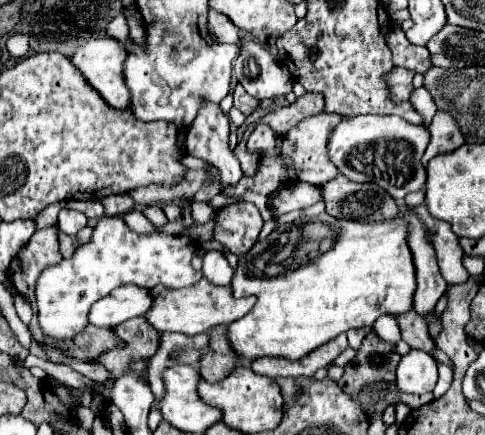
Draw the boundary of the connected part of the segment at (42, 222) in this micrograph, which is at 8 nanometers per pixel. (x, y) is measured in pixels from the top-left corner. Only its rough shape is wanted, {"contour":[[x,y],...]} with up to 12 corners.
{"contour":[[64,202],[46,207],[40,217],[36,217],[38,229],[58,225],[59,211]]}

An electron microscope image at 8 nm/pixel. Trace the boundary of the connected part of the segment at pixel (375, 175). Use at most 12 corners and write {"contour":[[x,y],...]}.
{"contour":[[356,115],[334,127],[342,175],[396,201],[426,183],[424,125]]}

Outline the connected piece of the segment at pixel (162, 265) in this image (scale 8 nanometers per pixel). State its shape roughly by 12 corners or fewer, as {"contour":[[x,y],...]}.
{"contour":[[102,217],[86,245],[36,281],[38,321],[56,341],[88,325],[90,305],[124,283],[180,289],[192,225],[154,235]]}

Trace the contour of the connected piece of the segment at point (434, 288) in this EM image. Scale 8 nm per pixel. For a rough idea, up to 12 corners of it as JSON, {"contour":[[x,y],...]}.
{"contour":[[404,215],[410,231],[418,289],[414,309],[432,313],[446,291],[426,227]]}

